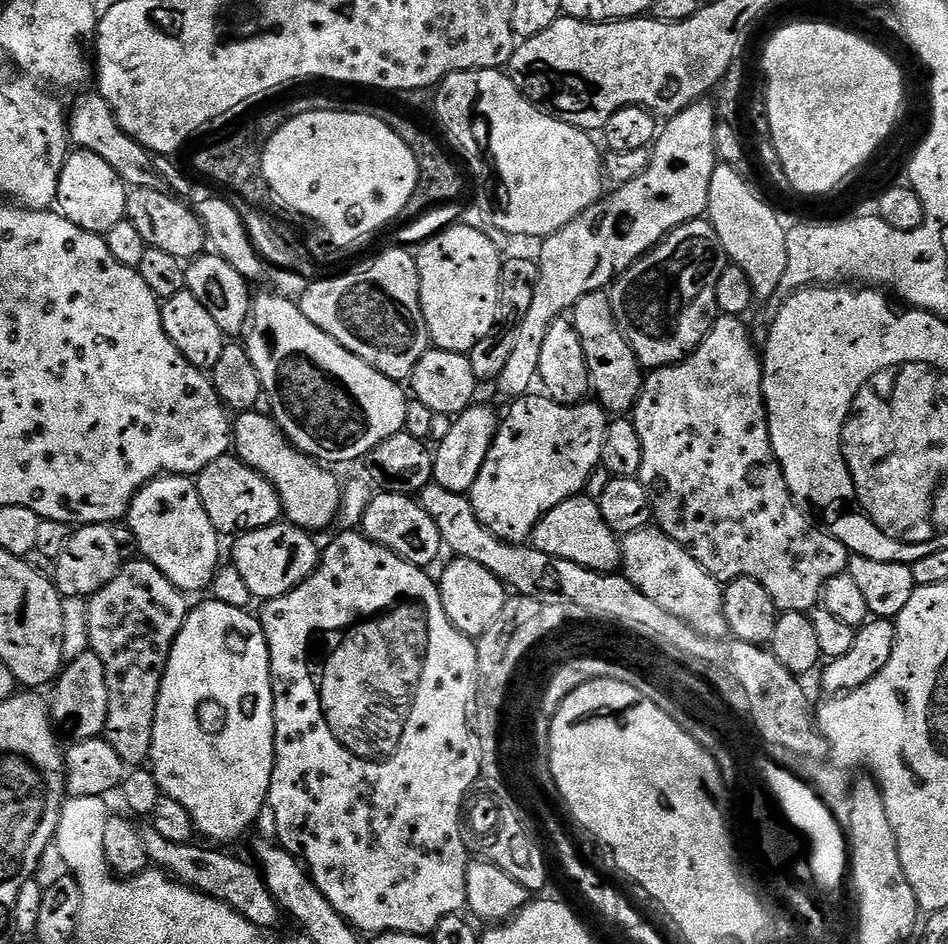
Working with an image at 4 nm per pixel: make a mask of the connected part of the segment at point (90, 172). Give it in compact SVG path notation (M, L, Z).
M72 150L69 151L58 178L56 204L60 215L74 222L74 226L87 232L107 234L127 217L128 193L129 189L114 166L110 166L110 162L102 162L102 158L93 152Z

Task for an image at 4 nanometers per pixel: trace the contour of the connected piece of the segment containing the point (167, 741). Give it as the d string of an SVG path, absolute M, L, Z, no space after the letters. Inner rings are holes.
M211 598L205 599L205 604L200 604L189 611L184 620L182 630L170 650L168 665L162 678L162 686L158 694L158 706L154 718L154 738L152 739L152 755L150 757L150 771L156 775L160 784L160 791L165 796L174 798L174 802L182 802L190 814L195 831L205 836L208 842L215 842L220 846L228 846L231 840L244 836L255 825L262 806L268 803L270 778L274 770L276 757L276 735L274 734L274 694L272 693L272 675L270 674L270 650L266 642L266 634L262 630L259 619L251 616L248 608L226 606L226 602L218 602Z

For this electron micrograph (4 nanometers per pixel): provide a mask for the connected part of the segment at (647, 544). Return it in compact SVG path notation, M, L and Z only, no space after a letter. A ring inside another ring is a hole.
M649 526L637 532L627 533L620 546L622 574L650 602L658 602L662 610L670 610L674 618L682 618L698 634L711 640L723 640L729 635L724 613L724 588L695 560L674 538L670 538L658 526Z

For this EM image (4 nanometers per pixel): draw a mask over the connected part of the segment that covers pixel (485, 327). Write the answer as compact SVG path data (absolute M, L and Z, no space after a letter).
M461 222L453 228L432 236L420 252L415 253L418 274L420 275L420 305L426 318L429 341L435 347L451 352L471 352L473 346L482 342L497 327L496 320L500 316L500 265L502 256L494 248L494 243L485 234L471 229Z

